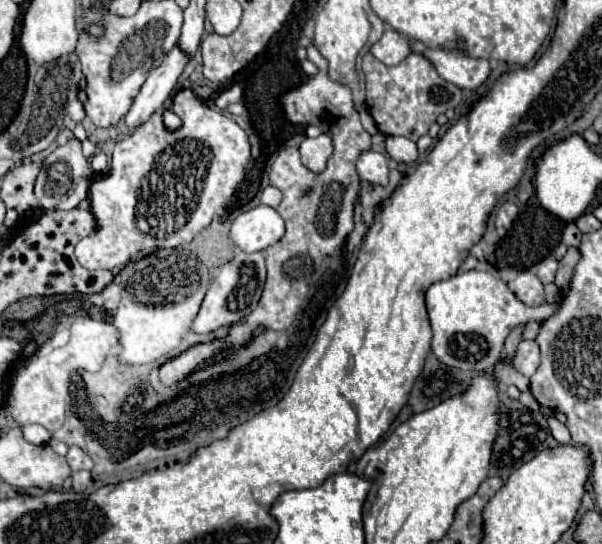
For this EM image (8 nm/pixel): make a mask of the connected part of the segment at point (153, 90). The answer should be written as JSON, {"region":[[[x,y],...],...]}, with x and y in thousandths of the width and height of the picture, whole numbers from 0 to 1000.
{"region":[[[289,83],[289,90],[272,105],[269,119],[252,127],[252,134],[246,138],[223,193],[209,211],[209,230],[216,233],[236,230],[262,197],[269,197],[286,178],[292,149],[302,138],[312,112],[316,101],[299,83]]]}

